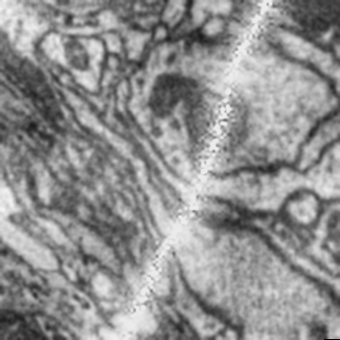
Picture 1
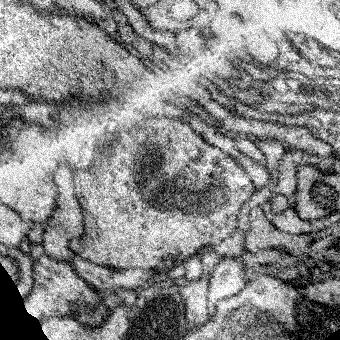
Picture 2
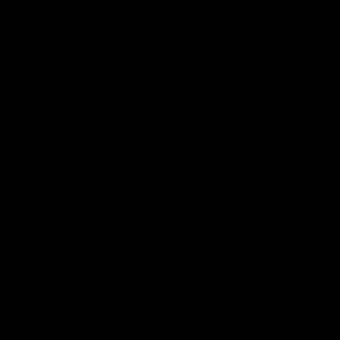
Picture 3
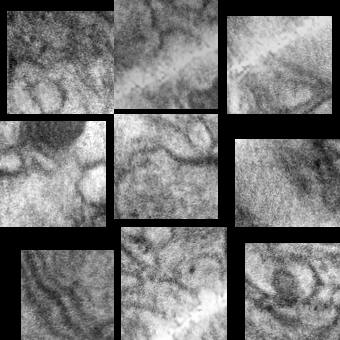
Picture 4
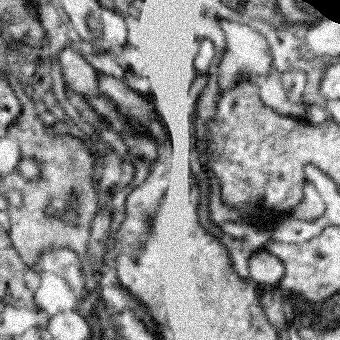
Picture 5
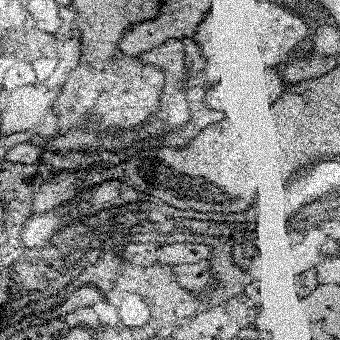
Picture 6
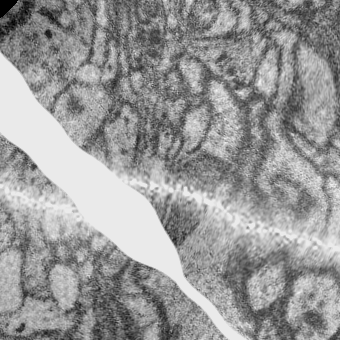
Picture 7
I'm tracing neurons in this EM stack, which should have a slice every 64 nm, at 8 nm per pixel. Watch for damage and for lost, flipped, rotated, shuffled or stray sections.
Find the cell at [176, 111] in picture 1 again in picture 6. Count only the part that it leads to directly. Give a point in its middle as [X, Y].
[107, 0]

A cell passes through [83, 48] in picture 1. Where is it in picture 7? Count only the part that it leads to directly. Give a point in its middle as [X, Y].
[204, 12]

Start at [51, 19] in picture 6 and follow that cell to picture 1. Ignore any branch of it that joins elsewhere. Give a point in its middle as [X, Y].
[217, 3]

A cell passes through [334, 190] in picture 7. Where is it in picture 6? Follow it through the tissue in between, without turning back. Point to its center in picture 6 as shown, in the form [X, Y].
[184, 6]

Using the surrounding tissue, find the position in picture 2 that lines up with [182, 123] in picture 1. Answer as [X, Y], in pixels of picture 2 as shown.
[190, 169]

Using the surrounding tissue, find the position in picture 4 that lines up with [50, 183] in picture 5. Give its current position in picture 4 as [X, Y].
[65, 101]

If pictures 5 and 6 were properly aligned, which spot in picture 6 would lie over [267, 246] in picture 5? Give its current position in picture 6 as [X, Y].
[208, 91]

